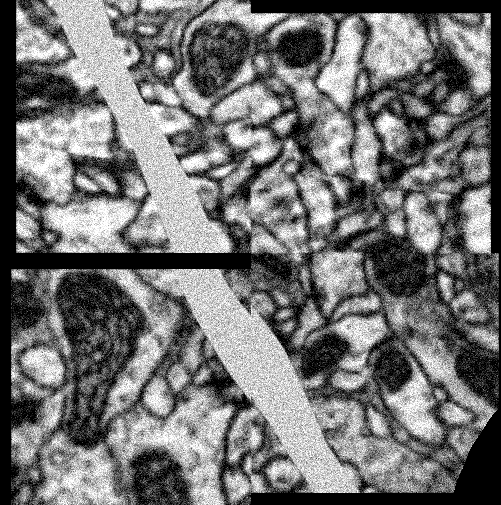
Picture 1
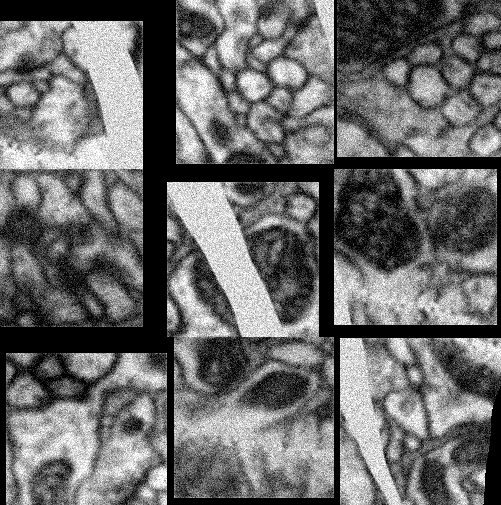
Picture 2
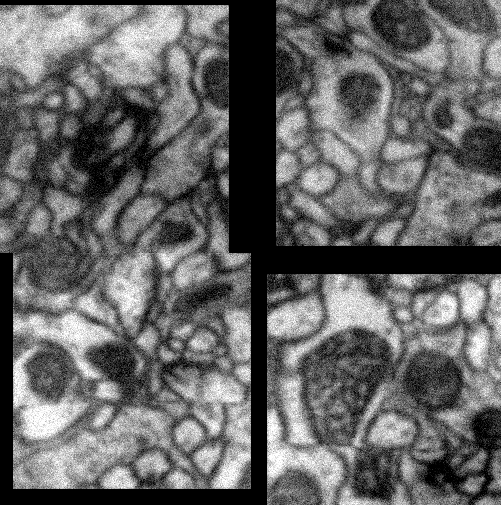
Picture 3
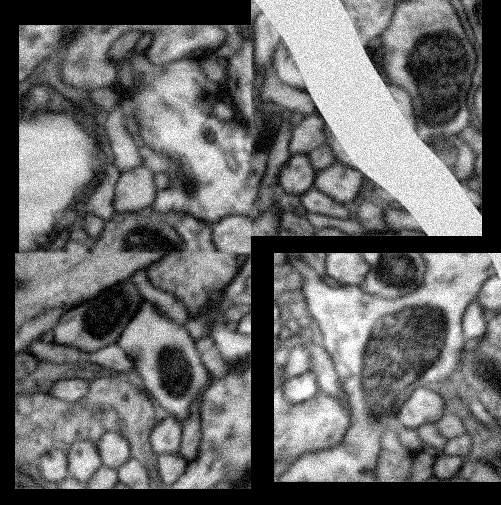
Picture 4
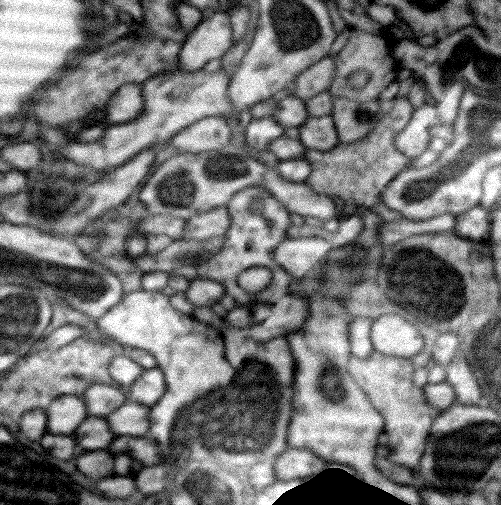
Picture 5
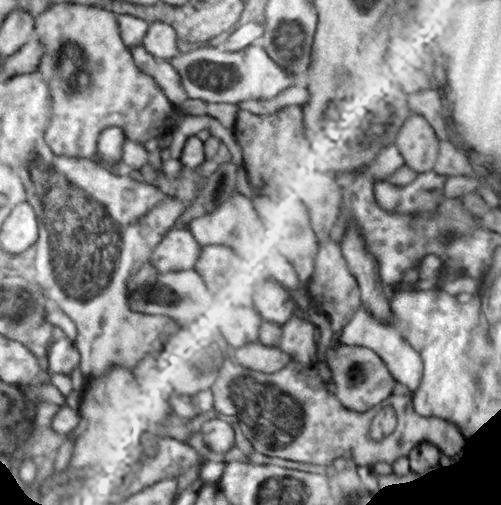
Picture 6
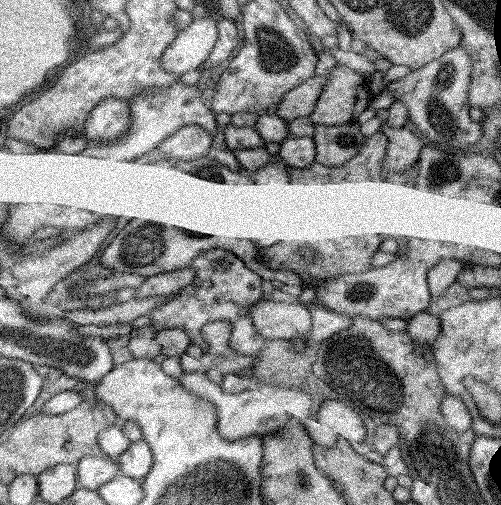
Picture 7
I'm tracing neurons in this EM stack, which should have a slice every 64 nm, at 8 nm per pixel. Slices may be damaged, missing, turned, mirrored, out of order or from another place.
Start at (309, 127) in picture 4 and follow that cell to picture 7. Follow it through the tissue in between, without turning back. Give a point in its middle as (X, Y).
(300, 103)

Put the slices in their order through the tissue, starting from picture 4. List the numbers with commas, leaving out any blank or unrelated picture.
4, 6, 1, 3, 2, 5, 7

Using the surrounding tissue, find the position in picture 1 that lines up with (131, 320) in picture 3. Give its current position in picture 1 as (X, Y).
(331, 300)

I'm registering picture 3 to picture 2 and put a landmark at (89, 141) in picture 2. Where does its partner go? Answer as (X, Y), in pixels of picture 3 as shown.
(280, 336)

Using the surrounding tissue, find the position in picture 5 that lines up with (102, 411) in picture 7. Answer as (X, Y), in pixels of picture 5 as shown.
(112, 338)

